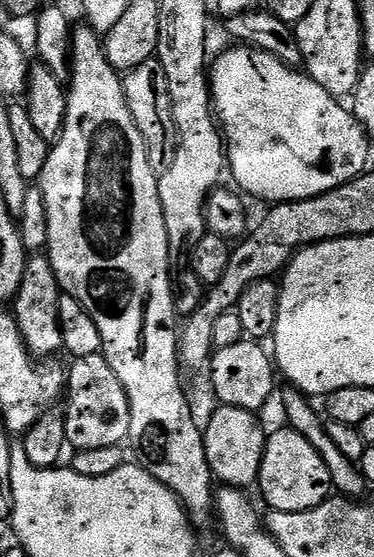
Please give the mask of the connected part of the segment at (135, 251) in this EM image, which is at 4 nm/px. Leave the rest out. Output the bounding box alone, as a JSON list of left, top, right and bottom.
[37,26,217,526]

